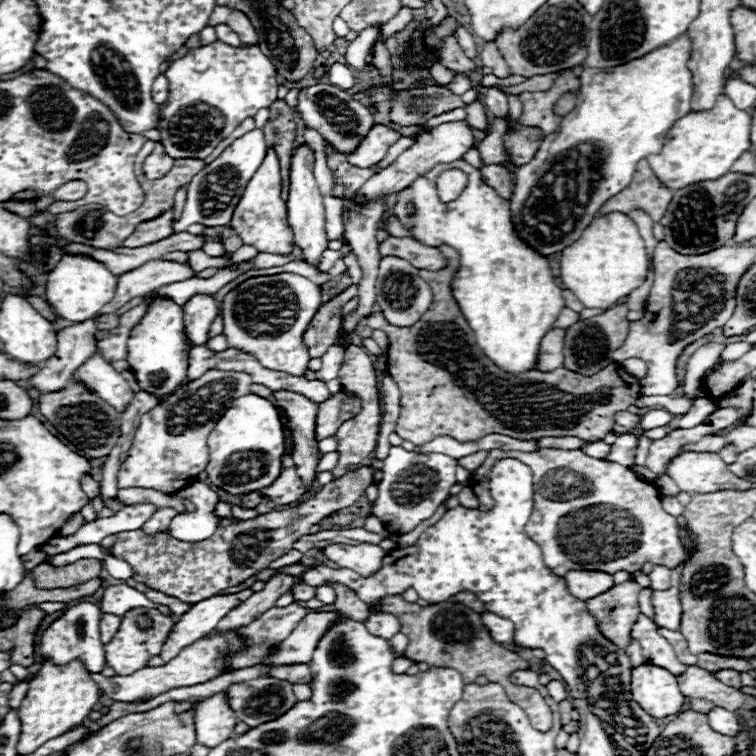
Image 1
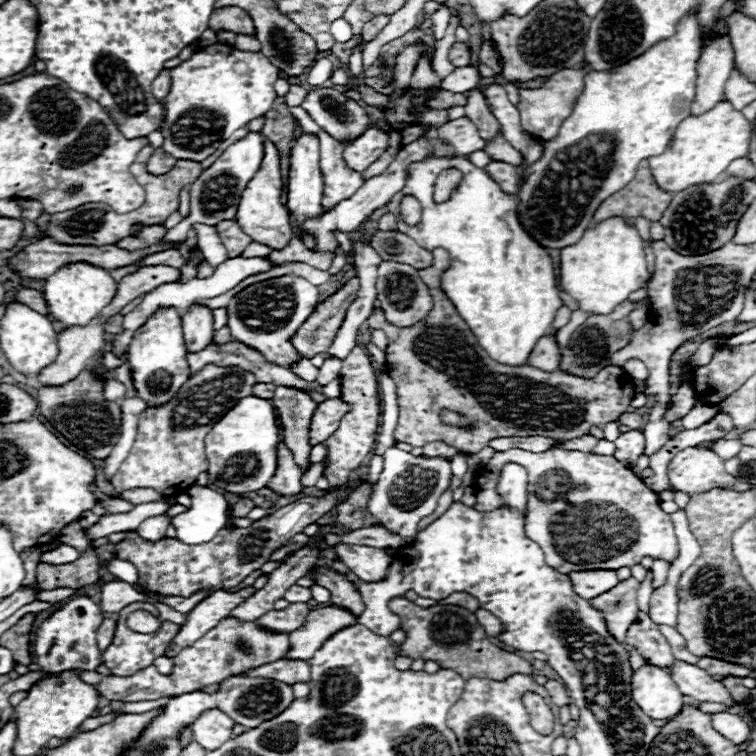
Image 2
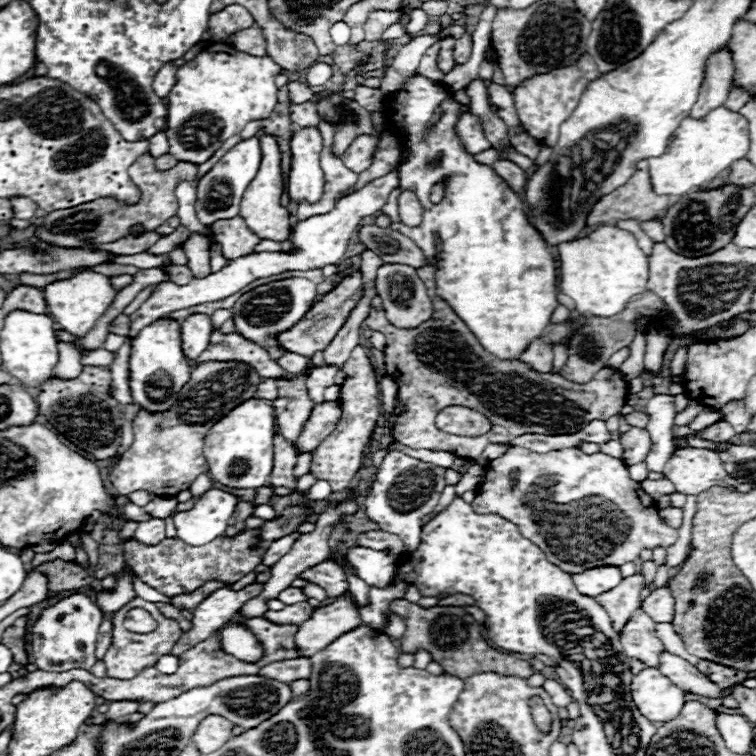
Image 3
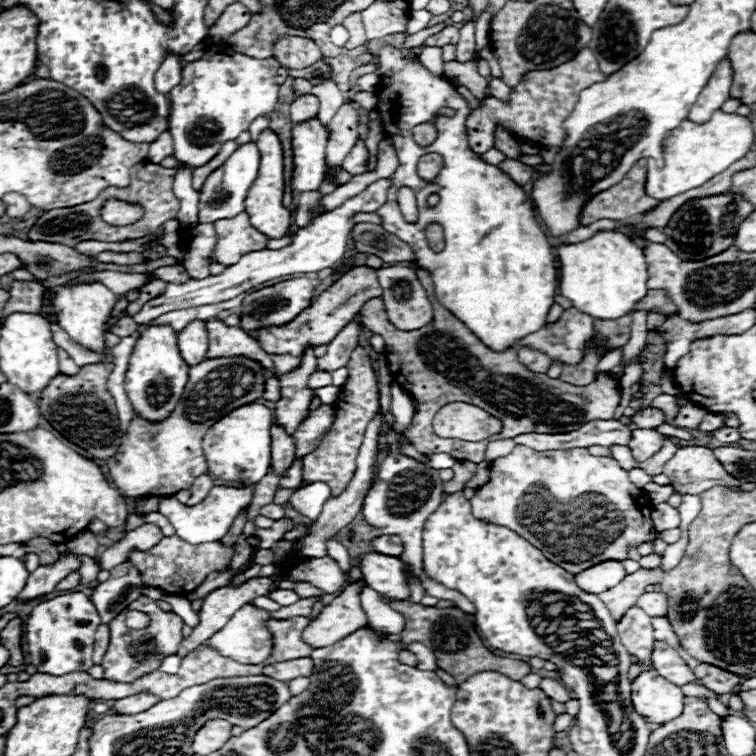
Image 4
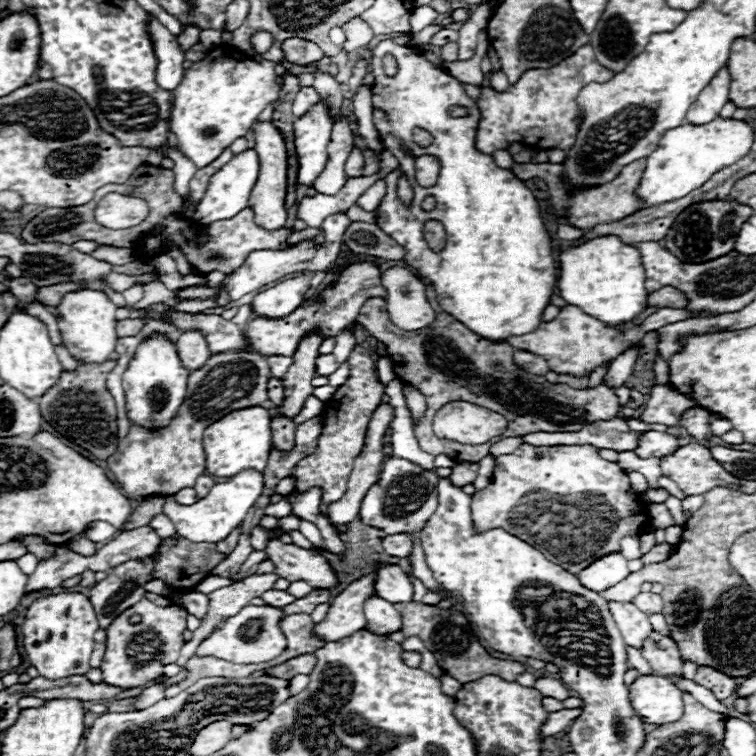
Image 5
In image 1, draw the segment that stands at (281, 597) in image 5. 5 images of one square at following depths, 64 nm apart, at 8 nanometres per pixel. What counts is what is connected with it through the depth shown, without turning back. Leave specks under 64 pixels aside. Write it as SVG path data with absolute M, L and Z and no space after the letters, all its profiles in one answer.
M296 584L292 588L292 598L296 602L308 602L314 598L314 586L306 586L306 584Z

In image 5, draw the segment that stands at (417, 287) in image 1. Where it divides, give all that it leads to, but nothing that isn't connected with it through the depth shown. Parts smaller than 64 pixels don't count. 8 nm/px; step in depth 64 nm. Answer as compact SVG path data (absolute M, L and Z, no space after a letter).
M390 268L382 274L382 282L384 282L384 288L388 290L388 294L386 294L388 314L396 326L400 326L404 330L418 330L418 328L426 328L434 322L436 312L432 310L432 306L426 298L426 284L418 276L414 276L406 268Z

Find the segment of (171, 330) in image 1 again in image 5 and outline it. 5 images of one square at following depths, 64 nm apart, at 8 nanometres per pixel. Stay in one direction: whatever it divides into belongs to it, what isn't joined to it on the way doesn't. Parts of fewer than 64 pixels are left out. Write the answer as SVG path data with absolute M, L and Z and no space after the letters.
M150 336L144 340L134 358L128 364L128 370L122 376L124 392L126 392L126 414L132 424L138 424L146 430L160 430L166 428L172 418L178 414L180 404L186 398L186 386L188 386L188 370L180 366L176 346L166 340L164 336Z

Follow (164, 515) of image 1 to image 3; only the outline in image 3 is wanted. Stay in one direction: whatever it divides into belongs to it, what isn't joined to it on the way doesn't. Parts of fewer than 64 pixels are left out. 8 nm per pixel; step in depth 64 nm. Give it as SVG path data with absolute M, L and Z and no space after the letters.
M152 518L148 522L140 522L136 532L132 534L132 538L138 540L140 544L146 544L146 546L158 544L160 540L164 540L164 520Z

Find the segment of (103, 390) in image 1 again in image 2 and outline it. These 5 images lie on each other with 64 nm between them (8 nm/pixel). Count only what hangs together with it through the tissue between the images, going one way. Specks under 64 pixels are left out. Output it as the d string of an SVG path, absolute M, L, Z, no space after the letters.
M106 372L106 386L104 386L104 398L106 400L120 400L122 396L124 396L124 386L118 382L118 380L114 380L108 372Z

